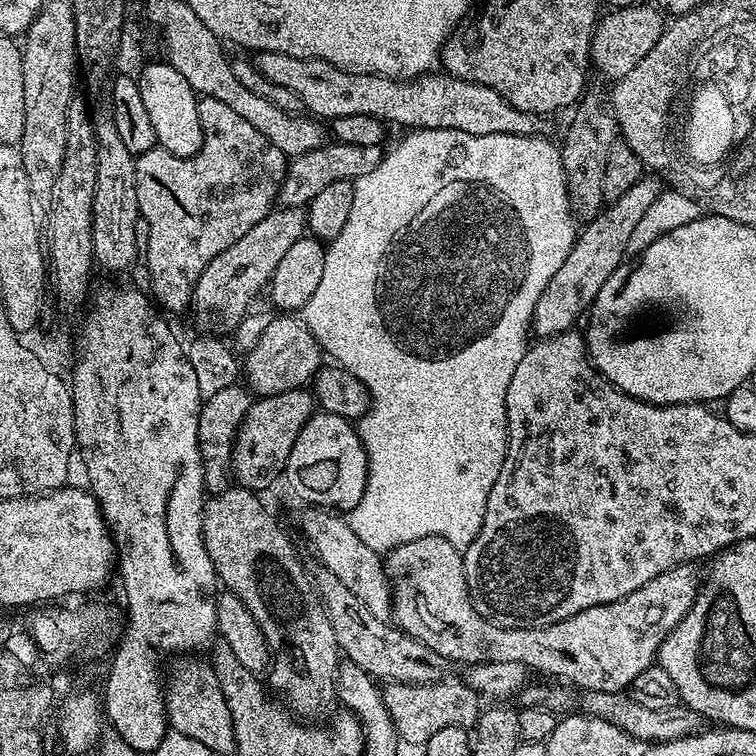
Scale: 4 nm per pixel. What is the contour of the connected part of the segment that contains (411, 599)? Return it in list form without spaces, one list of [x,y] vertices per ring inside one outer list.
[[[414,538],[414,542],[406,542],[393,548],[384,560],[384,573],[388,575],[388,584],[392,588],[392,616],[395,623],[407,636],[413,636],[418,642],[428,644],[430,650],[434,650],[443,660],[457,660],[458,663],[464,664],[463,666],[486,662],[522,662],[533,673],[545,672],[550,676],[548,678],[555,678],[590,692],[624,692],[631,689],[634,678],[638,678],[642,670],[657,663],[662,642],[672,633],[674,626],[678,626],[678,622],[686,618],[700,592],[702,572],[696,568],[699,567],[692,562],[679,564],[658,574],[658,578],[650,578],[646,586],[638,586],[638,590],[634,590],[634,594],[626,594],[626,598],[590,606],[550,626],[506,628],[482,614],[481,609],[474,603],[468,593],[461,549],[446,542],[446,538]]]

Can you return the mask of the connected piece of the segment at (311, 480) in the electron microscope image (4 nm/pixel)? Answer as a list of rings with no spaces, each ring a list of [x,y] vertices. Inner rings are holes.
[[[315,411],[312,417],[302,426],[294,450],[284,467],[283,479],[288,480],[292,492],[301,496],[308,506],[325,510],[350,510],[358,506],[366,490],[368,477],[368,459],[362,446],[359,434],[356,433],[353,421],[338,414]]]

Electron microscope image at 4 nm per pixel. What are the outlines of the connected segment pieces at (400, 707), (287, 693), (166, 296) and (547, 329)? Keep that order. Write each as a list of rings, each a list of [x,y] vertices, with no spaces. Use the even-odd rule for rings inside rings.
[[[452,678],[439,684],[397,684],[388,682],[383,685],[384,705],[390,710],[394,730],[401,741],[416,746],[424,745],[429,738],[445,726],[458,726],[471,730],[482,711],[480,693],[467,682],[455,684]],[[481,703],[481,704],[480,704]]]
[[[230,486],[225,492],[215,493],[205,503],[202,530],[206,554],[210,554],[210,562],[214,562],[217,581],[227,591],[233,592],[250,614],[254,614],[254,622],[258,622],[266,638],[270,653],[267,687],[282,698],[297,717],[320,718],[316,716],[322,715],[332,703],[337,703],[336,682],[341,671],[342,653],[334,638],[334,626],[330,626],[330,618],[316,592],[313,577],[304,569],[291,538],[280,529],[279,522],[268,513],[267,506],[260,499],[249,488]]]
[[[200,96],[196,105],[204,141],[193,156],[165,155],[164,160],[160,160],[161,149],[154,147],[135,157],[138,206],[146,228],[148,224],[148,249],[145,252],[143,249],[142,256],[148,259],[148,272],[152,275],[151,295],[165,313],[187,309],[192,302],[192,291],[208,263],[218,258],[222,250],[234,246],[234,242],[238,242],[246,230],[258,226],[258,222],[262,222],[262,218],[273,211],[284,181],[284,171],[288,168],[289,157],[278,150],[278,146],[274,146],[266,134],[258,134],[258,130],[254,130],[246,118],[230,110],[226,102]]]
[[[645,174],[638,182],[634,182],[634,186],[630,186],[630,190],[626,190],[626,194],[601,208],[593,220],[587,221],[579,229],[570,254],[566,254],[566,262],[558,266],[558,274],[550,278],[542,298],[538,300],[538,306],[534,306],[531,331],[537,337],[557,336],[577,327],[576,319],[580,315],[581,319],[591,309],[598,298],[598,290],[606,286],[606,278],[610,278],[610,274],[614,274],[614,270],[625,263],[624,251],[629,251],[634,226],[646,218],[646,210],[650,210],[650,206],[654,206],[654,202],[665,191],[665,181],[659,175]]]

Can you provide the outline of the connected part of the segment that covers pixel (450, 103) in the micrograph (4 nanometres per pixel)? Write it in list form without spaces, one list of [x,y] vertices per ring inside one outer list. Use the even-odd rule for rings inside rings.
[[[257,52],[254,63],[263,76],[270,78],[270,82],[286,86],[290,94],[298,94],[301,105],[316,118],[331,121],[346,114],[370,114],[389,125],[405,124],[408,130],[453,128],[475,136],[534,136],[544,132],[544,124],[540,121],[543,119],[537,113],[518,110],[510,106],[498,90],[459,80],[456,76],[425,74],[415,80],[398,80],[394,76],[381,76],[378,72],[347,72],[325,60],[294,58],[277,52]]]

